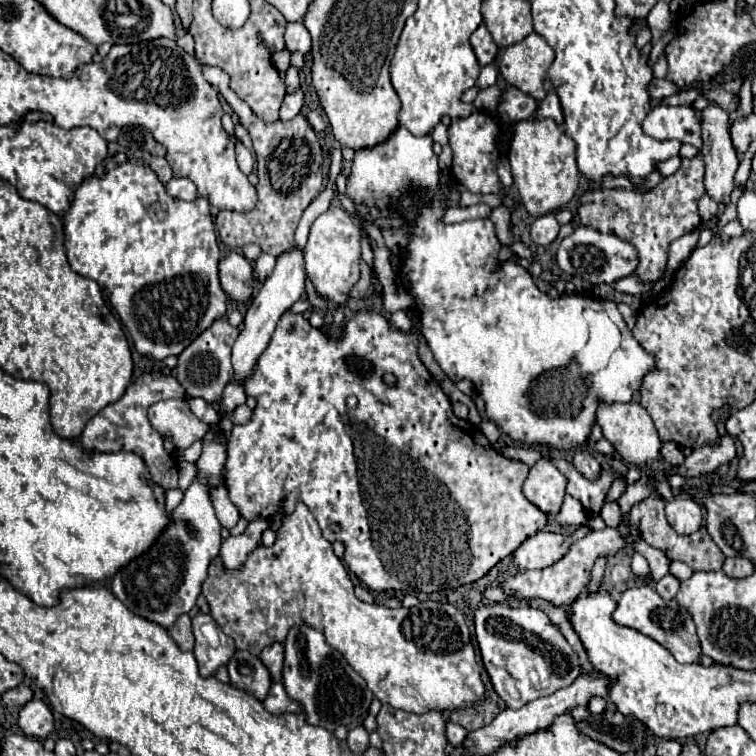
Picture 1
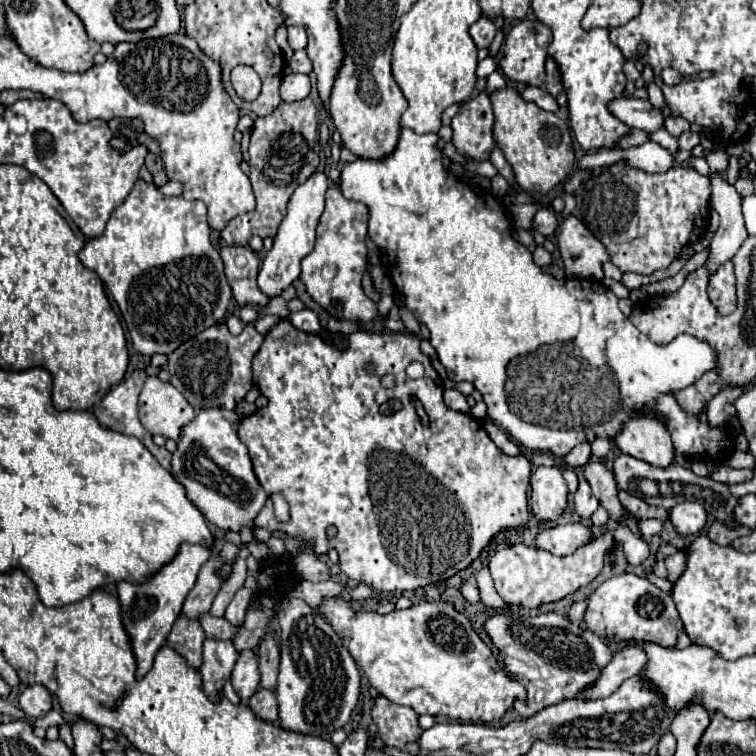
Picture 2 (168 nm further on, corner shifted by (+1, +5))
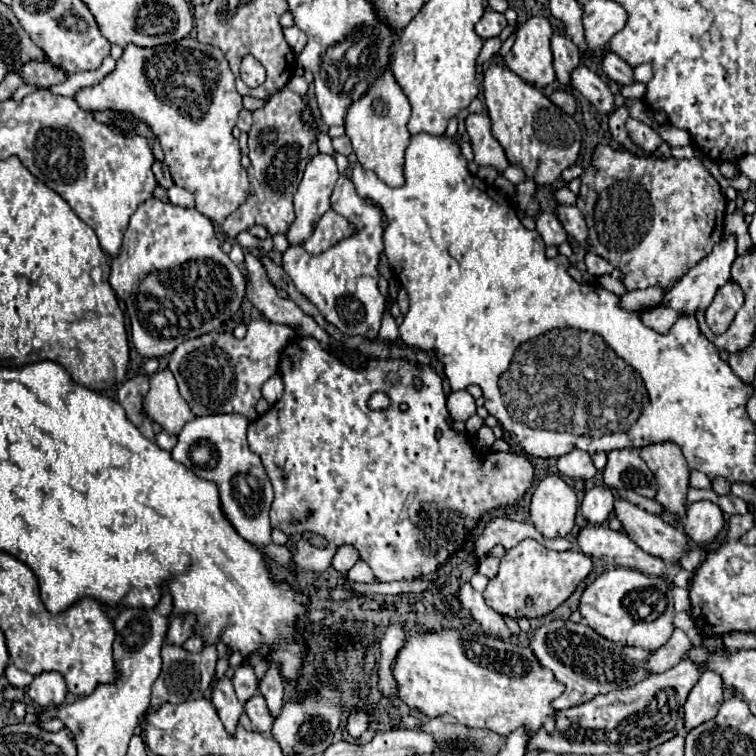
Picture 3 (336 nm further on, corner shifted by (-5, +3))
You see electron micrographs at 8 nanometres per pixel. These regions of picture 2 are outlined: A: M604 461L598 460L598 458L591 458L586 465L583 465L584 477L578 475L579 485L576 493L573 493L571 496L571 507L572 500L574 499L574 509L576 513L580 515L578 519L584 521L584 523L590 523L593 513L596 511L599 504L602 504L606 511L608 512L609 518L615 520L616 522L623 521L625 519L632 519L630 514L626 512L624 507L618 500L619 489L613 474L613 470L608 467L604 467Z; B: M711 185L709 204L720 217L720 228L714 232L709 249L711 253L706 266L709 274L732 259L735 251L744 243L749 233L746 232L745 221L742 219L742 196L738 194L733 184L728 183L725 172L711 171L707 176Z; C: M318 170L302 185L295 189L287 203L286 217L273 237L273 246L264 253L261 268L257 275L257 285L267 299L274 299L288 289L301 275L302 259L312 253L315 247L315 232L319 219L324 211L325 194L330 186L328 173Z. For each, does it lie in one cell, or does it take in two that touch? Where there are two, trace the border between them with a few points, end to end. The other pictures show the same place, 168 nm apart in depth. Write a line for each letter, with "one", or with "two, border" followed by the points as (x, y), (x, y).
A: two, border (585, 477), (591, 490), (599, 503)
B: one
C: one

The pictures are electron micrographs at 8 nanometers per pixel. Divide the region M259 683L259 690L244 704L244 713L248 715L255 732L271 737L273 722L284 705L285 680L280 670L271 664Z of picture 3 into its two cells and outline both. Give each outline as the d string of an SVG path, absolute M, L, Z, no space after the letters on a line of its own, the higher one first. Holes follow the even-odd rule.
M271 664L265 674L259 683L258 692L264 697L272 718L276 718L284 705L282 699L284 698L285 680L275 664Z
M256 692L248 701L245 701L244 713L250 718L255 732L264 735L264 737L271 737L272 725L275 718L272 718L270 715L262 694Z

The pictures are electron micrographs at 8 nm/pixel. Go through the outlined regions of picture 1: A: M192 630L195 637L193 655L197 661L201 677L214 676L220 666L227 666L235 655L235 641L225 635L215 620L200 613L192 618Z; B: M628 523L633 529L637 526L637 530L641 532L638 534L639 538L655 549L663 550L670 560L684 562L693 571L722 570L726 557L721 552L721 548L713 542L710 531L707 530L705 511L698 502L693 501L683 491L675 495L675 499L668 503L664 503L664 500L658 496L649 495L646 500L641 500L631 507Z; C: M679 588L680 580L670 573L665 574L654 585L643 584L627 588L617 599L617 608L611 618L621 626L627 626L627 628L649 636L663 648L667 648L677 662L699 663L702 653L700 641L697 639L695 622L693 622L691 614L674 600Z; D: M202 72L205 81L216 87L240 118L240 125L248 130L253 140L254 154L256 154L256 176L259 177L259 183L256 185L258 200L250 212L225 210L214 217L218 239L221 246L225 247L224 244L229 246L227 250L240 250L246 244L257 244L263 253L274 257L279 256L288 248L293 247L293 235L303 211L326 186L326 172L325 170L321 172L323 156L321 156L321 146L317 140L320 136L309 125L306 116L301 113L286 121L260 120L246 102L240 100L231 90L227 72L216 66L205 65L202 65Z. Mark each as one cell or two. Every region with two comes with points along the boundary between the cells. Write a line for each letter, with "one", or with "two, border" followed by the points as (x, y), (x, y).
A: one
B: two, border (666, 503), (663, 506), (665, 517), (679, 534), (688, 534), (704, 524)
C: two, border (654, 584), (654, 589), (665, 599), (673, 599)
D: one

